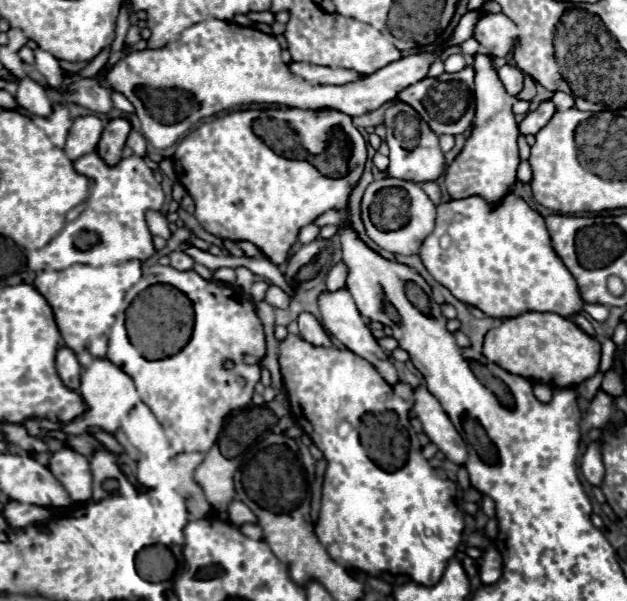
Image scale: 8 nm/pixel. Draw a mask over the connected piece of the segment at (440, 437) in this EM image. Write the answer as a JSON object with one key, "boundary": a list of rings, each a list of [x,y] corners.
{"boundary":[[[416,387],[416,415],[424,427],[424,433],[430,437],[432,443],[436,443],[440,447],[440,451],[456,465],[464,465],[468,459],[468,451],[466,445],[460,437],[460,433],[456,431],[456,427],[452,425],[452,421],[448,419],[448,415],[444,413],[444,409],[440,407],[438,399],[434,395],[428,393],[428,389]]]}

